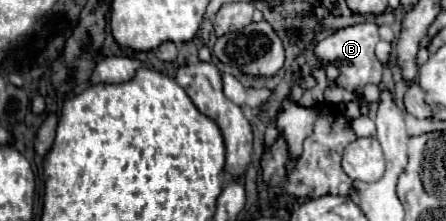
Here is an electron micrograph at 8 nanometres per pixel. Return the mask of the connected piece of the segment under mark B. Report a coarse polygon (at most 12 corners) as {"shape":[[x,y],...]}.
{"shape":[[379,26],[337,30],[315,44],[315,58],[339,70],[337,86],[361,94],[381,84]]}

